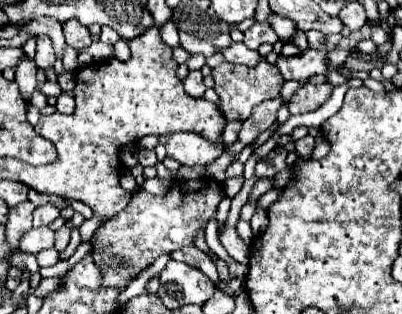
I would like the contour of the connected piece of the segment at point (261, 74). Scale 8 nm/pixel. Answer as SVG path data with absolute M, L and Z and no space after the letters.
M264 57L260 61L262 63L258 63L256 67L222 63L216 69L212 69L212 77L214 77L214 83L216 83L214 89L216 89L216 93L222 101L222 115L228 121L244 121L258 103L262 103L266 99L274 99L274 97L280 95L280 89L282 89L282 83L284 83L282 75Z

